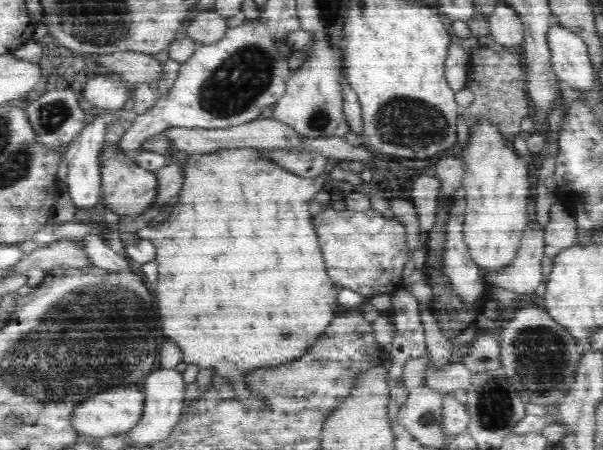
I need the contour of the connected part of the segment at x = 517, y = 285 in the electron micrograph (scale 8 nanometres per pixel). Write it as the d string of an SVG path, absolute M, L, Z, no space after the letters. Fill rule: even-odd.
M537 220L527 221L520 244L516 258L508 270L498 276L485 276L485 280L493 286L516 291L521 296L525 293L540 293L544 285L541 259L545 250L544 230Z

